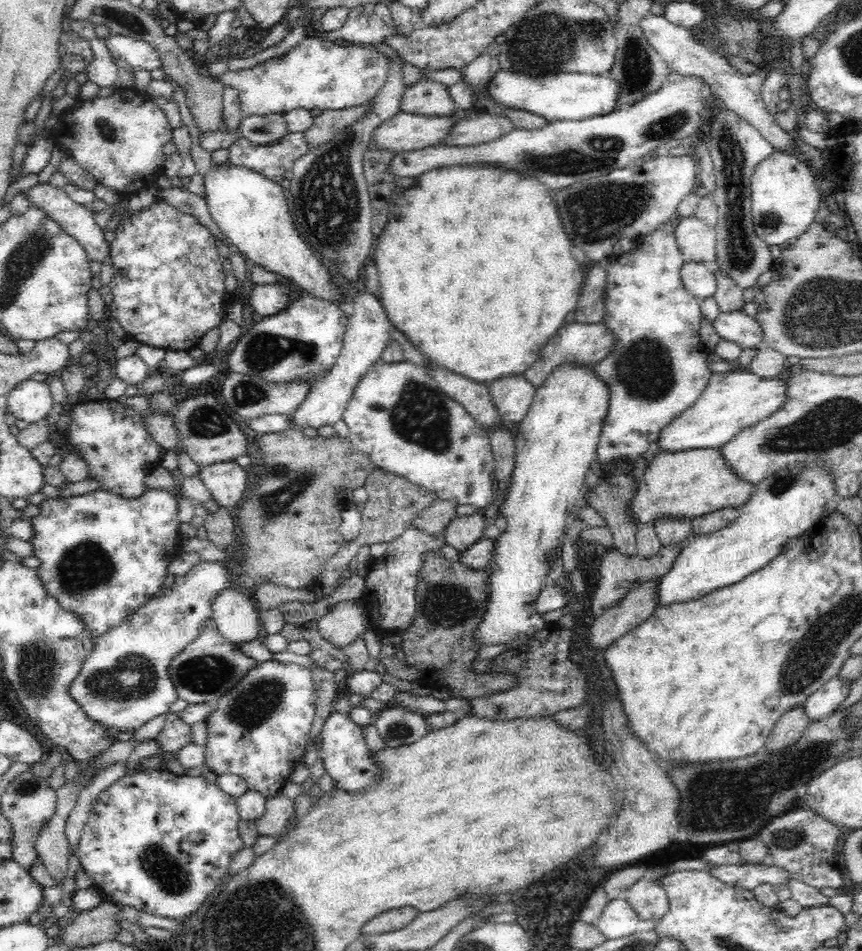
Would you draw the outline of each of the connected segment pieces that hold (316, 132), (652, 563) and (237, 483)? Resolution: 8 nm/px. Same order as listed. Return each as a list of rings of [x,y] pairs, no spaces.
[[[373,103],[354,105],[352,108],[342,110],[322,111],[319,116],[313,118],[314,124],[306,130],[307,142],[315,147],[328,143],[335,138],[342,129],[352,127],[353,124],[360,123],[366,115],[370,114]]]
[[[688,539],[674,546],[664,546],[656,556],[650,558],[641,557],[638,553],[628,557],[614,548],[606,551],[600,561],[597,589],[590,597],[590,613],[593,614],[594,619],[598,619],[605,610],[617,606],[632,586],[646,582],[650,578],[664,576],[672,568],[675,556],[685,547],[686,542]]]
[[[234,460],[208,464],[198,474],[218,506],[233,507],[244,498],[248,472]]]

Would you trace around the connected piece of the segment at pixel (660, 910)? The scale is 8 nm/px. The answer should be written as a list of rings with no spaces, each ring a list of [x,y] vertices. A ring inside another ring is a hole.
[[[650,876],[638,879],[628,888],[623,897],[629,901],[640,920],[658,920],[669,909],[669,900],[664,888]]]

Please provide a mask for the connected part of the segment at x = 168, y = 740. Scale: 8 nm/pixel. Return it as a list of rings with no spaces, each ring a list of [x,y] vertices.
[[[180,713],[168,714],[165,725],[155,738],[163,754],[173,755],[186,744],[192,744],[190,725],[188,721],[181,720]]]

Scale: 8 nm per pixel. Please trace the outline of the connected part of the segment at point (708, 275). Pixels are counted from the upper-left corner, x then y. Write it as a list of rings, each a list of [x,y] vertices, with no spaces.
[[[686,262],[681,269],[681,279],[686,290],[696,298],[713,296],[717,289],[715,270],[706,263]]]

